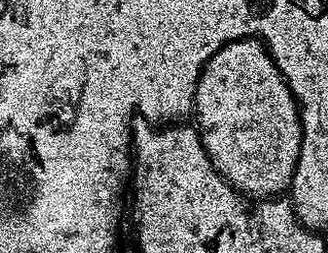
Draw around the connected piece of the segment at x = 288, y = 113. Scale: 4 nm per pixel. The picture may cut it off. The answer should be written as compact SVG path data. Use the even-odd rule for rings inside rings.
M257 37L228 43L208 59L196 83L193 109L213 166L237 192L261 200L277 197L291 187L301 154L299 104Z

